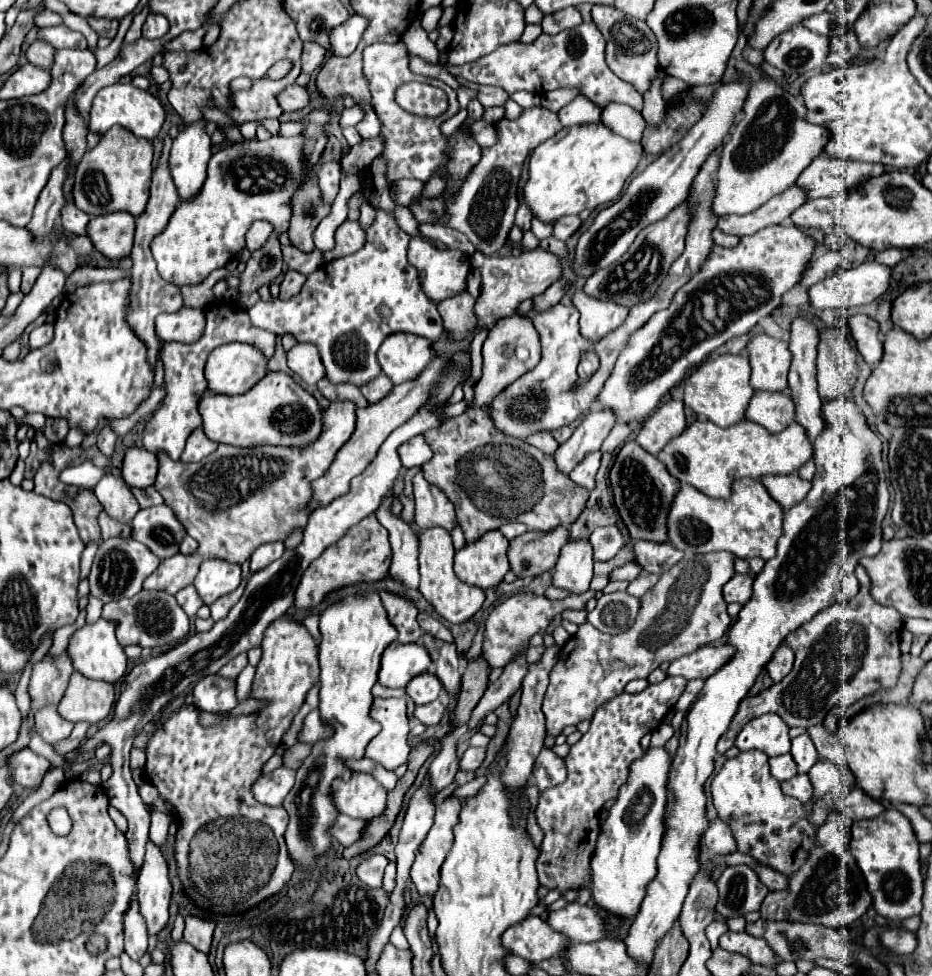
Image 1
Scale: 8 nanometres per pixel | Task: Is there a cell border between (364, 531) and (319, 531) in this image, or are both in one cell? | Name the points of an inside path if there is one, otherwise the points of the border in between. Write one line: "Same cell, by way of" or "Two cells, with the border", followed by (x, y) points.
Two cells, with the border (293, 605), (295, 590), (310, 563), (320, 557), (326, 547), (341, 540), (352, 525), (357, 525), (368, 515), (375, 513)

